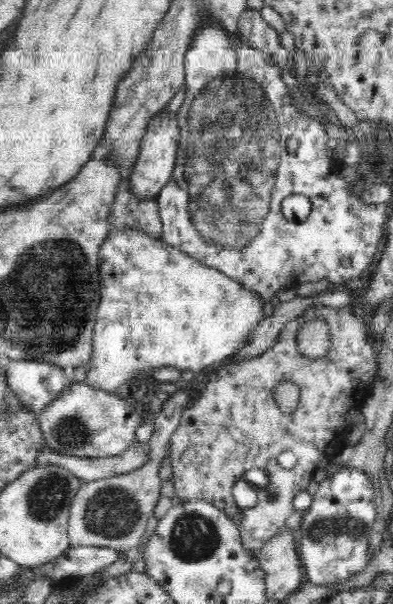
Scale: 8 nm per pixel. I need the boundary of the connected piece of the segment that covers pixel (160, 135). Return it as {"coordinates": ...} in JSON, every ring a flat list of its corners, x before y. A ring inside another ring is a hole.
{"coordinates":[[163,110,163,113,157,113,157,117,151,118,139,146,134,170,131,171,129,177,131,181,130,191,133,191,138,199,157,198,161,189,170,183,178,154,178,135,178,115,177,117,167,117,167,113]]}

